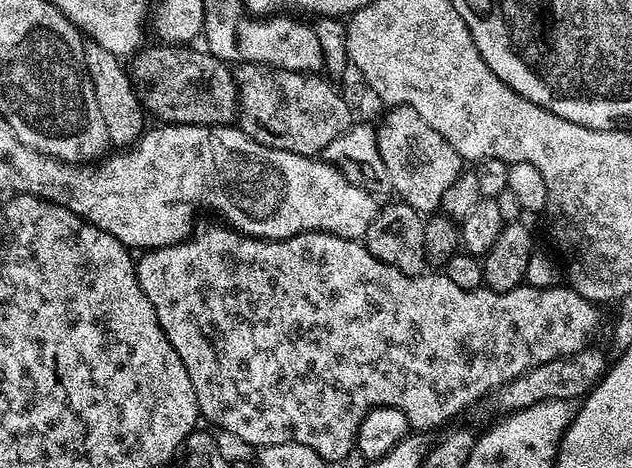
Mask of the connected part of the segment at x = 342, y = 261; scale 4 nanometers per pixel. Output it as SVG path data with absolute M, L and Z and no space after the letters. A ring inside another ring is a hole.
M223 223L215 224L176 245L141 252L135 266L138 283L146 299L150 299L162 331L168 334L182 363L189 367L200 364L208 368L201 371L200 377L198 373L196 402L200 405L200 417L213 421L224 431L228 430L228 423L234 419L230 411L238 405L238 397L473 397L479 402L483 393L491 394L518 375L542 363L550 363L550 359L589 348L591 341L588 340L600 325L601 306L578 295L578 291L564 283L554 284L548 289L536 289L525 283L505 293L496 293L487 287L463 289L450 283L450 279L440 271L425 271L419 277L406 275L398 271L398 267L382 263L370 255L360 239L305 231L281 241L265 241L258 237L245 237Z

